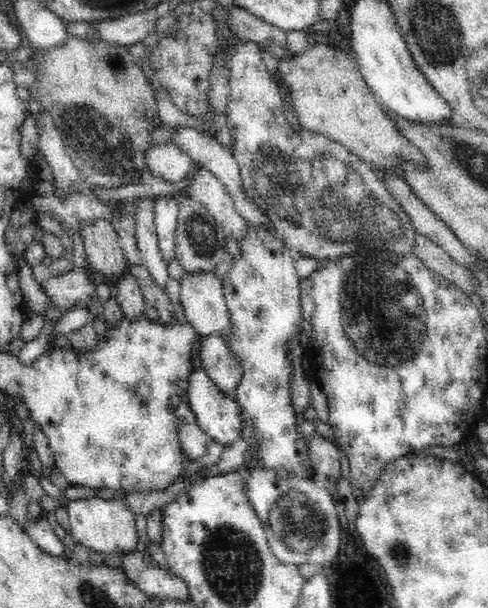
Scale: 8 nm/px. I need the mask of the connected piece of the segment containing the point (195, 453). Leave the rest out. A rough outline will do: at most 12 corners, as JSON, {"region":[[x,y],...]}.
{"region":[[187,397],[178,405],[178,430],[195,461],[212,437],[200,428]]}

